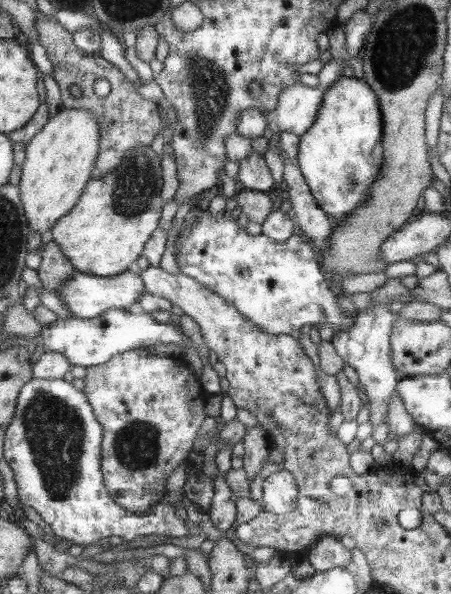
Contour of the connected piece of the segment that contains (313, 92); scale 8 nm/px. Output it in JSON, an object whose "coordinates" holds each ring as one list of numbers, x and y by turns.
{"coordinates":[[302,82,283,88,279,98,280,106,273,114,275,126,280,131,306,135,318,119,324,95,323,88,306,86]]}

